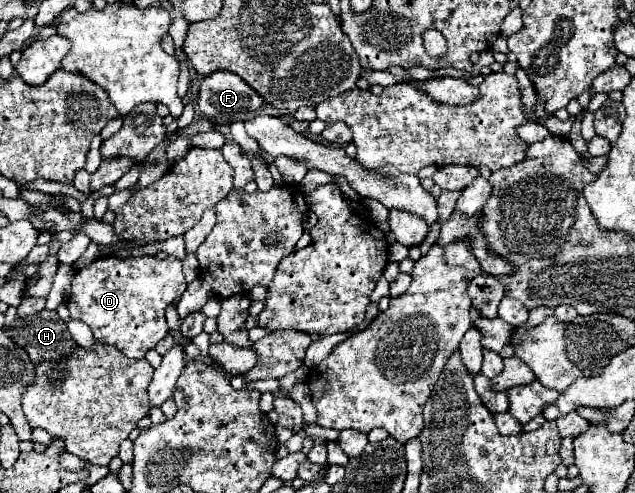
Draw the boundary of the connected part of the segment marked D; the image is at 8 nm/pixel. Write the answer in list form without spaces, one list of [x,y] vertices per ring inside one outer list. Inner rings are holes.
[[[171,255],[167,259],[135,257],[135,259],[125,259],[125,261],[117,257],[99,257],[75,273],[67,307],[73,319],[79,319],[89,325],[97,341],[117,347],[129,359],[143,359],[145,353],[153,349],[157,341],[169,333],[169,327],[165,321],[165,309],[175,301],[177,295],[185,291],[185,287],[187,283],[181,273],[181,261],[177,261]]]

